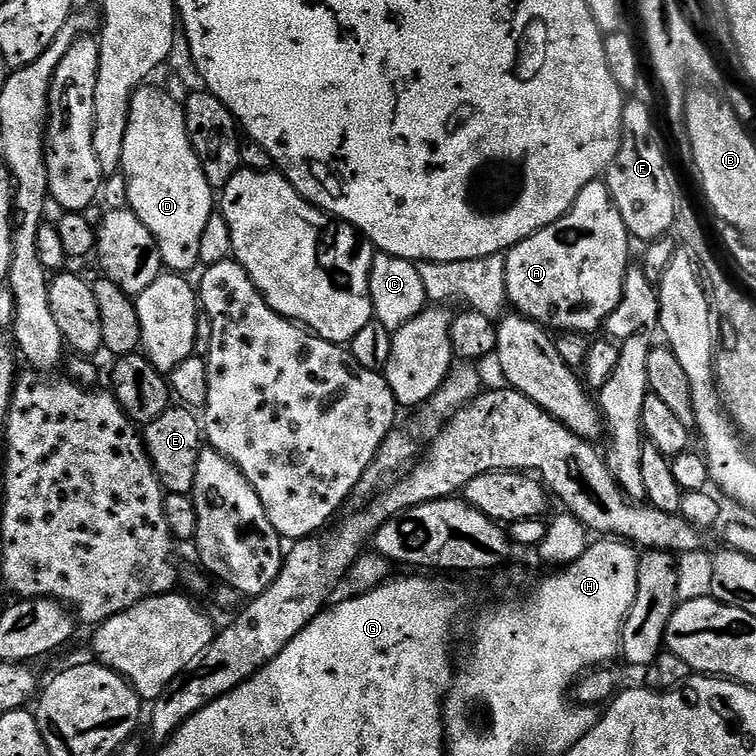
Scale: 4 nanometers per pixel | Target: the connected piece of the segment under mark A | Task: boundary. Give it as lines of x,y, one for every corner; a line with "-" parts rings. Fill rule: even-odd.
603,179
590,182
582,194
578,194
572,209
558,218
558,222
538,230
530,238
508,249
504,256
507,303
512,303
519,315
557,333
596,334
592,332
599,328
601,331
607,325
610,314
614,314
618,302
622,302
622,282
630,267
628,243
630,237
626,222
622,222
622,214
618,214
618,206
614,206
607,183

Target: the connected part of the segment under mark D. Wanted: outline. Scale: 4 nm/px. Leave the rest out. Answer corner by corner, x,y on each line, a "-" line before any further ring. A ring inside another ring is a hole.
141,86
132,95
120,172
126,178
128,208
144,223
146,230
154,234
164,268
172,274
188,274
192,267
200,264
198,249
202,243
202,233
206,231
206,222
210,222
214,214
214,190
210,182
206,182
206,174
202,174
194,146
190,146
181,101
174,99
163,87
148,87

